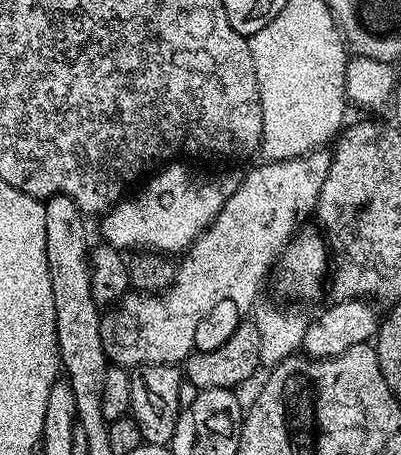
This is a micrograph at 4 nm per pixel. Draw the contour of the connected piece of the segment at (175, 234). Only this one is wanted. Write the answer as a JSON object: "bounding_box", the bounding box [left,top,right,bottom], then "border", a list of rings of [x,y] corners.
{"bounding_box":[99,160,237,256],"border":[[[176,160],[165,165],[149,180],[148,186],[141,185],[141,190],[133,198],[125,197],[99,219],[100,234],[104,237],[101,239],[107,245],[121,252],[141,250],[176,256],[187,251],[198,235],[208,229],[226,200],[235,192],[237,179],[212,178],[209,182],[198,183],[192,190],[188,170],[182,163]]]}

